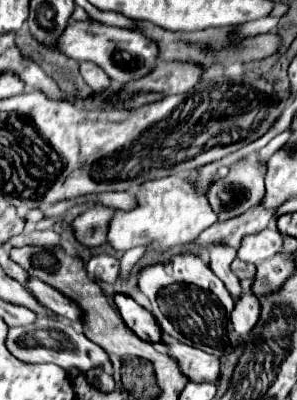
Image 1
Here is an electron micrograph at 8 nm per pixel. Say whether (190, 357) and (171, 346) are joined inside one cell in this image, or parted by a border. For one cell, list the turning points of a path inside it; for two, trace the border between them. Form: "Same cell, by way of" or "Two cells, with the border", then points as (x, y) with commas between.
Same cell, by way of (181, 351)

